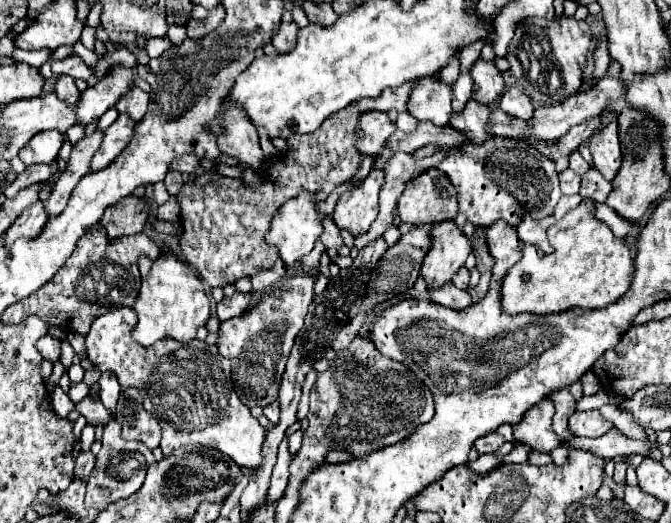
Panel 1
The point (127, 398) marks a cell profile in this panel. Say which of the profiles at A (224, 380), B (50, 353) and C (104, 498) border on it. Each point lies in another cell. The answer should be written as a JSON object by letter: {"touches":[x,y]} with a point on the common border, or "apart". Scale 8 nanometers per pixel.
{"A":{"touches":[146,409]},"B":"apart","C":{"touches":[131,438]}}

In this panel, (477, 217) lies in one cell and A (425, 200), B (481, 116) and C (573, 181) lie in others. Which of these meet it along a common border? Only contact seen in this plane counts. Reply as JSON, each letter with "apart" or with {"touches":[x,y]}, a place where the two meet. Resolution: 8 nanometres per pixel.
{"A":{"touches":[452,184]},"B":{"touches":[480,144]},"C":{"touches":[559,184]}}

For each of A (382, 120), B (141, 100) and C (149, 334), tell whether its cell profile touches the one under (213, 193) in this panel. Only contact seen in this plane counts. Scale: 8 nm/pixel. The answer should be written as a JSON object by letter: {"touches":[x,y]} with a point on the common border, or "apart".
{"A":{"touches":[360,127]},"B":"apart","C":{"touches":[194,271]}}

